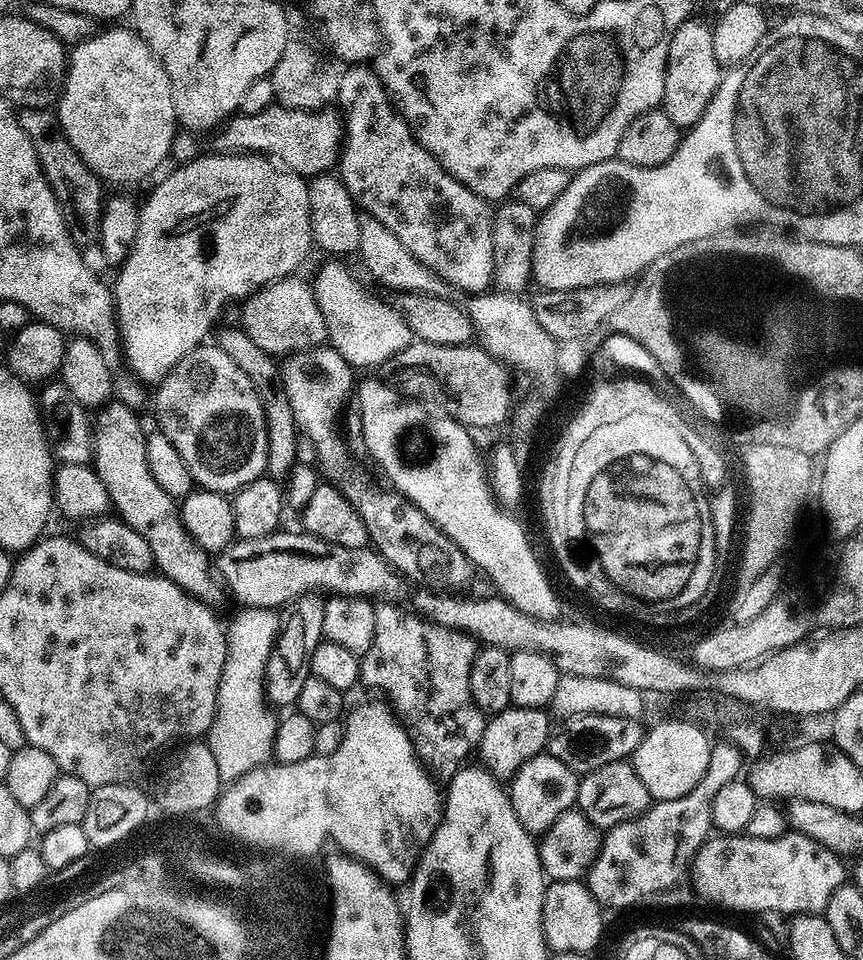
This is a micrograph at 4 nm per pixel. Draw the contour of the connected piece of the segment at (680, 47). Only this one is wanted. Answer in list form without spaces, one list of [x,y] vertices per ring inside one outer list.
[[[690,18],[674,34],[668,55],[668,77],[662,108],[681,130],[691,130],[704,116],[710,102],[716,97],[722,79],[722,69],[714,54],[713,25],[696,19]]]

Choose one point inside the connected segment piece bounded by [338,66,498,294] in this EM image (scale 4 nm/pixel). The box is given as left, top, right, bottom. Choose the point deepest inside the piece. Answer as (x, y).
(450, 229)

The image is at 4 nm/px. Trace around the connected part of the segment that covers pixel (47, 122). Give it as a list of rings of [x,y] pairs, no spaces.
[[[30,110],[20,115],[20,125],[27,132],[27,136],[37,146],[37,151],[40,154],[41,164],[44,165],[44,176],[48,179],[48,184],[59,195],[70,193],[76,206],[76,214],[79,220],[86,226],[99,225],[102,216],[104,215],[104,206],[106,203],[106,195],[104,196],[104,182],[97,176],[96,173],[89,170],[85,165],[81,155],[75,152],[72,144],[62,136],[51,139],[54,130],[58,126],[57,115],[52,111]]]

